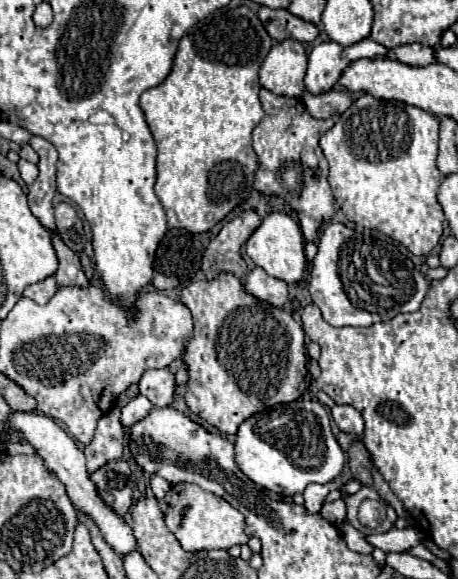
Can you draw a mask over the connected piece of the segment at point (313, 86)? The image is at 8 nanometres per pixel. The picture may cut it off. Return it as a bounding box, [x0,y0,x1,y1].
[304,38,390,94]

